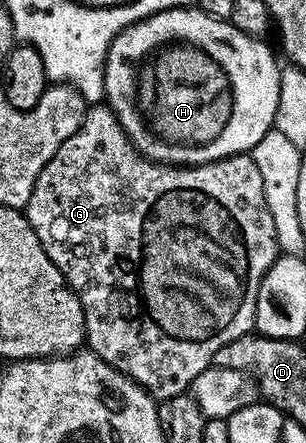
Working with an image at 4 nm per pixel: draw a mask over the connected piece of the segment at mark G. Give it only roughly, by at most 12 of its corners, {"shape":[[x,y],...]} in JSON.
{"shape":[[106,104],[24,213],[89,353],[156,400],[255,329],[249,153],[152,162]]}

